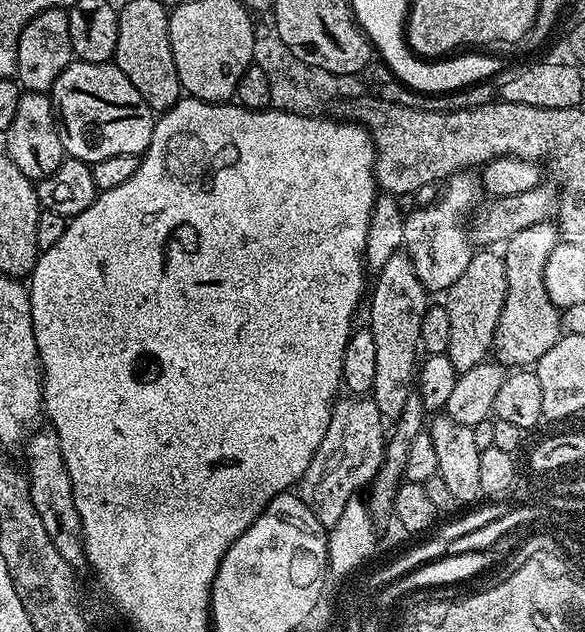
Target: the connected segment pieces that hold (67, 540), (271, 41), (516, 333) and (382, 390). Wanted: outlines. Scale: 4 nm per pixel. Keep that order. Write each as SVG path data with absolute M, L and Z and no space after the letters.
M45 430L45 432L33 431L27 437L23 445L24 456L28 459L28 470L26 477L29 484L30 498L33 499L34 509L42 518L42 523L46 526L46 531L52 540L58 554L69 563L72 569L79 569L82 564L82 537L80 535L80 519L78 510L74 506L74 494L72 493L72 483L70 474L66 470L66 462L60 453L60 443L55 432Z
M273 11L259 13L253 21L254 54L253 63L262 70L269 79L270 106L283 112L299 112L308 114L342 100L361 100L365 97L365 84L359 75L334 74L322 70L321 67L310 67L294 57L286 42L277 32L277 20Z
M545 222L518 230L502 248L506 266L506 302L494 330L492 352L495 359L505 366L532 366L558 342L562 335L562 312L550 300L546 290L544 271L550 250L558 243L555 223Z
M399 250L375 275L376 285L371 285L372 301L368 304L366 326L374 334L376 356L374 386L370 399L381 416L395 422L402 414L407 398L414 393L418 380L418 357L421 355L420 335L422 318L430 307L430 293L422 286L407 252Z

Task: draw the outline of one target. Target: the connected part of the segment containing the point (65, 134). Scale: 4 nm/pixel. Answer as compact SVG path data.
M76 60L68 64L50 95L60 121L62 146L71 159L94 165L102 158L115 158L118 154L140 156L147 150L154 123L152 107L134 90L134 82L122 74L115 62L91 64Z

